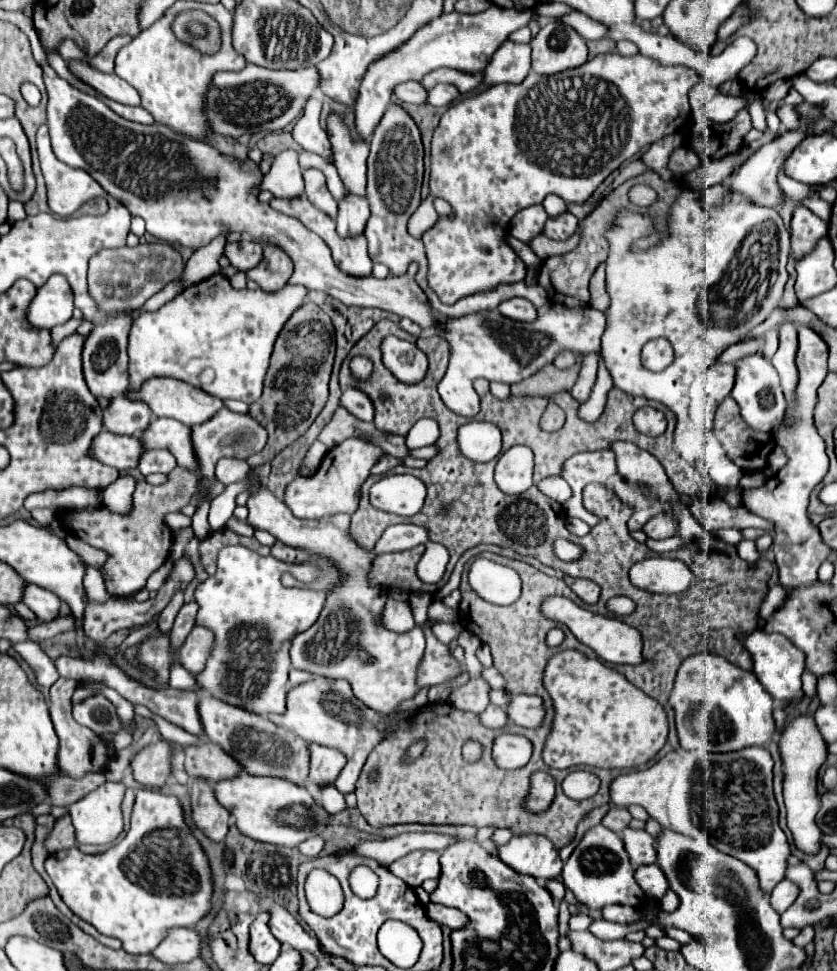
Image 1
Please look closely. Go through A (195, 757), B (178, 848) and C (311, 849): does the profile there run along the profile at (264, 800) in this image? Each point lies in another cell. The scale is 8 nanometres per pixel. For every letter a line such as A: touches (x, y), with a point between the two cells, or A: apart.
A: touches (229, 778)
B: apart
C: touches (309, 838)

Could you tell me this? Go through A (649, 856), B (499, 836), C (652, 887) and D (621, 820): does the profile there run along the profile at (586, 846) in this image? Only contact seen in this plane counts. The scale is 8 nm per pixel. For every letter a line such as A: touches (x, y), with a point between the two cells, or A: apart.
A: touches (626, 851)
B: apart
C: touches (638, 884)
D: touches (610, 829)

